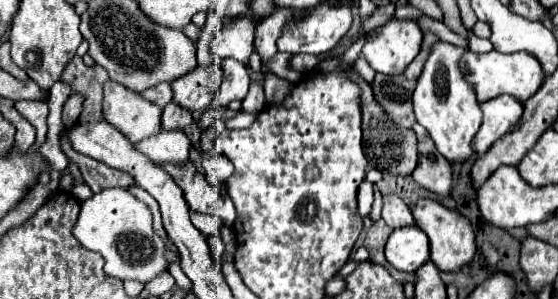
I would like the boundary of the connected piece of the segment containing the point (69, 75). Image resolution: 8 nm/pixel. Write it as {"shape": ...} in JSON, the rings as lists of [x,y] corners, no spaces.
{"shape":[[[77,55],[67,65],[61,81],[71,83],[75,93],[85,95],[85,105],[83,105],[83,113],[81,113],[79,121],[89,123],[89,121],[103,119],[101,101],[103,101],[103,83],[107,79],[109,79],[109,75],[105,75],[105,69],[101,69],[97,65],[93,69],[87,69],[83,59]]]}

